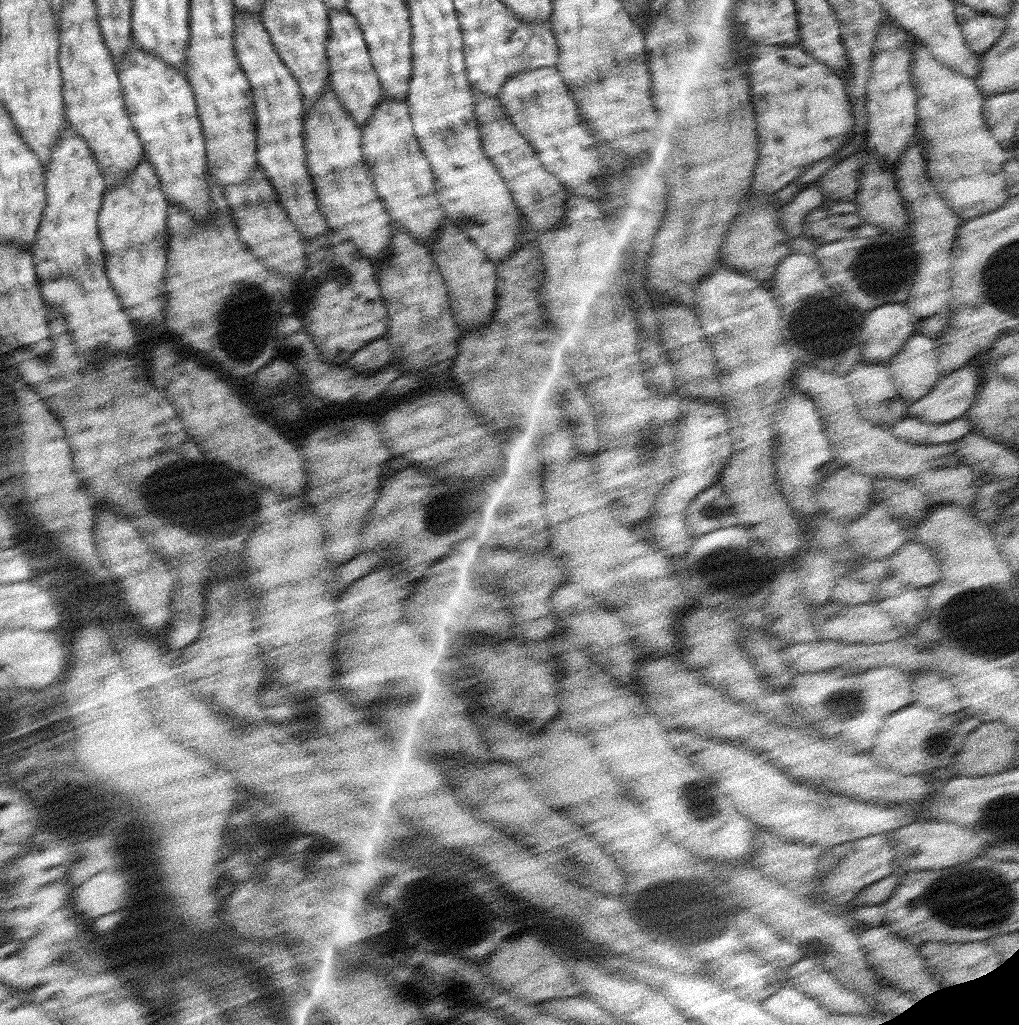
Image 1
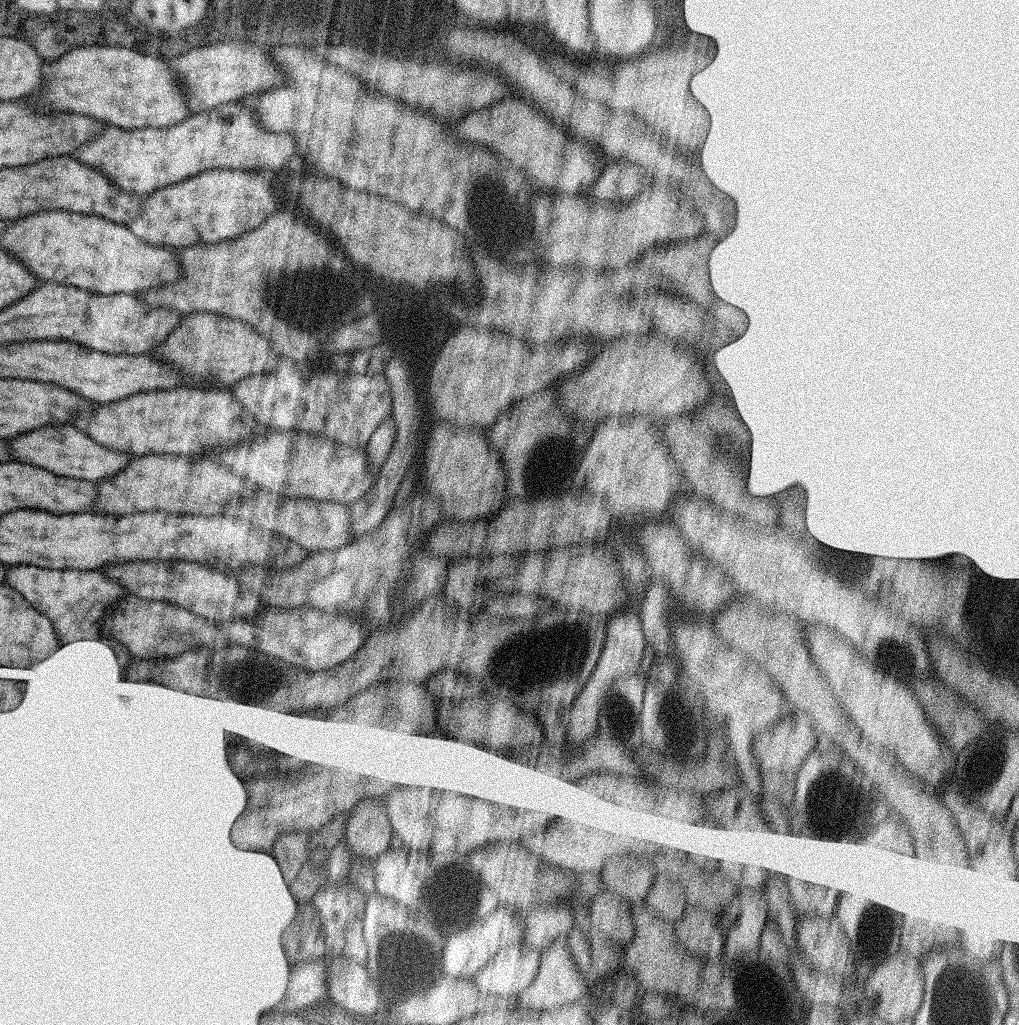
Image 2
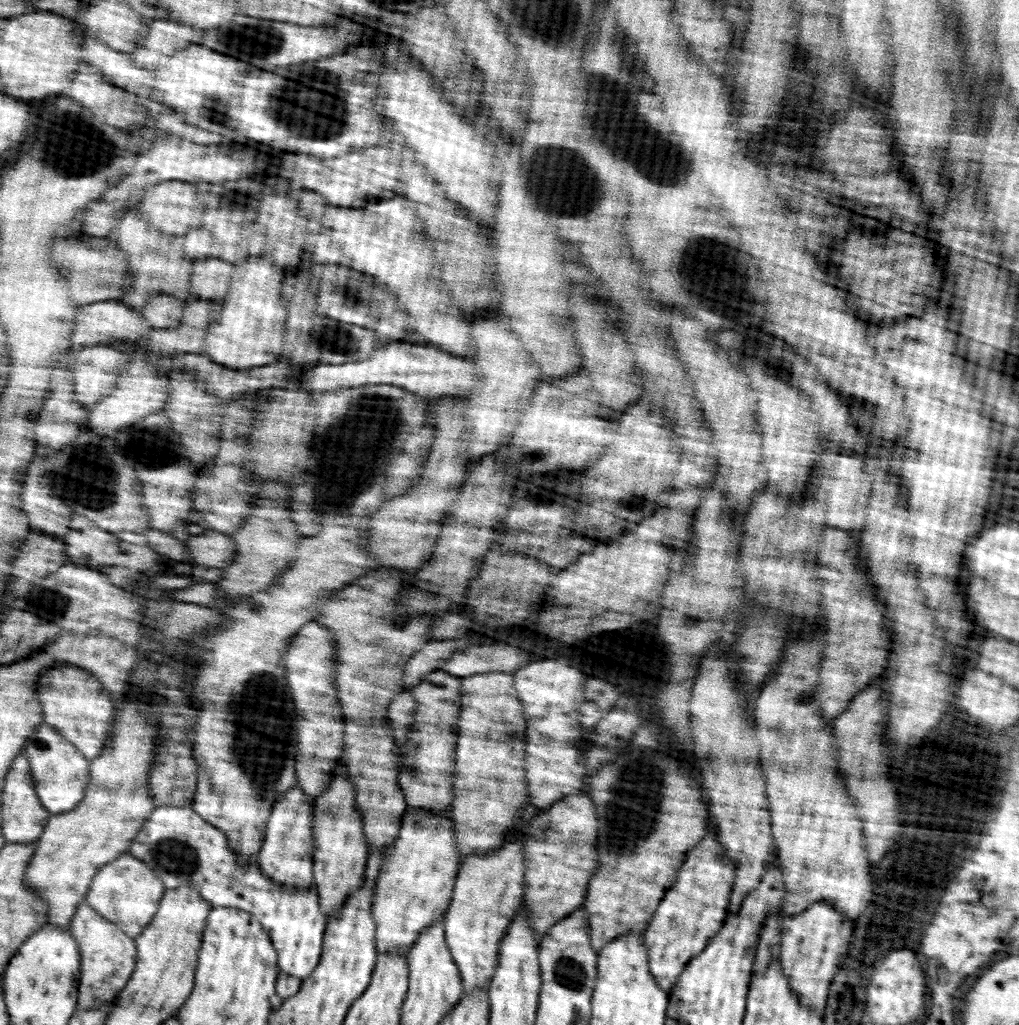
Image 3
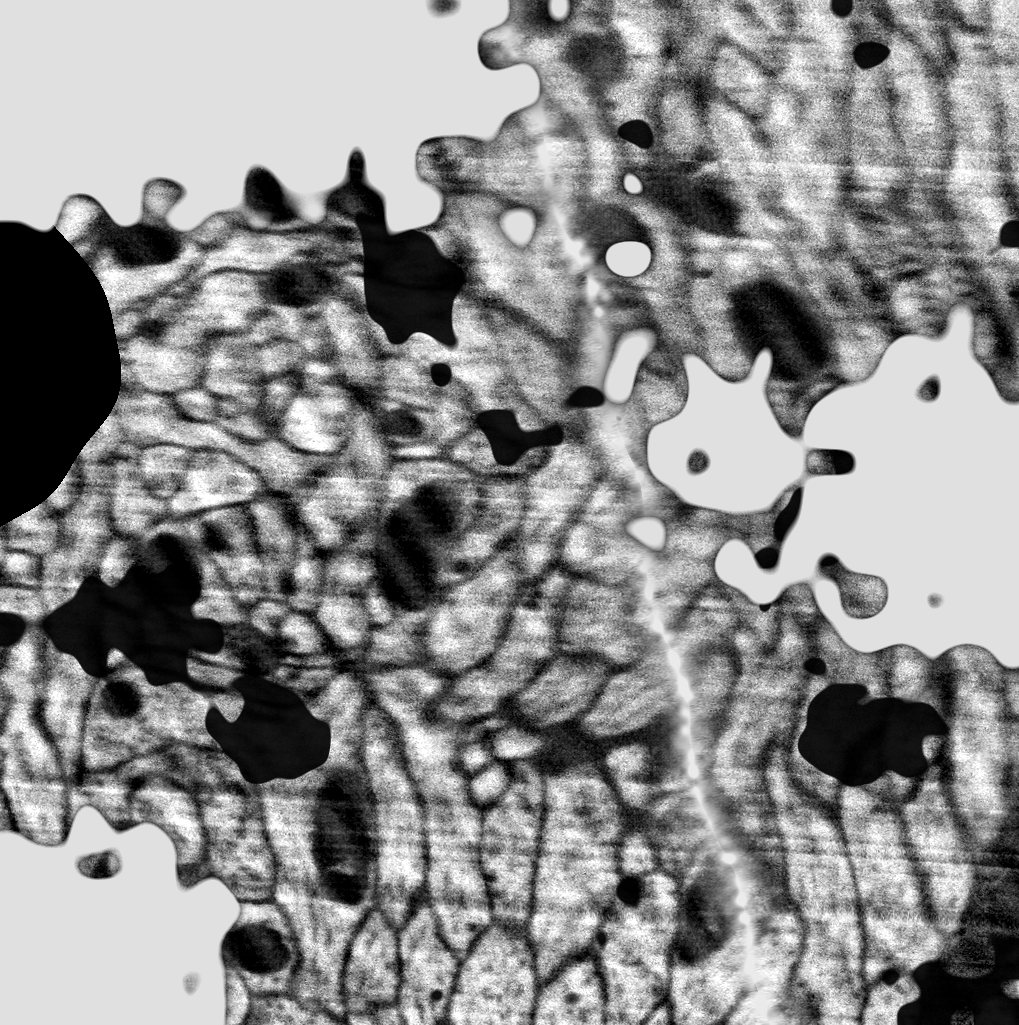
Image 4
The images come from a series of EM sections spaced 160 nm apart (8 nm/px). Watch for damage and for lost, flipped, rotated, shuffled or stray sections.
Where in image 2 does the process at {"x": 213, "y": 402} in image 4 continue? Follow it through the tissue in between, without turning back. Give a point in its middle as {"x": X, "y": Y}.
{"x": 557, "y": 980}

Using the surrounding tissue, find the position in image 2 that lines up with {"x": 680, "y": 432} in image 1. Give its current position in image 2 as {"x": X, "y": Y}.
{"x": 533, "y": 694}

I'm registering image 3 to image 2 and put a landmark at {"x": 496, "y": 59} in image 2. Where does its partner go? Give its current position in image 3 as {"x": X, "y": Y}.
{"x": 925, "y": 658}

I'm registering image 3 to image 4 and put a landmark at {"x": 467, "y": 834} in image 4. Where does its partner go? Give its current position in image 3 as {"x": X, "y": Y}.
{"x": 386, "y": 752}

